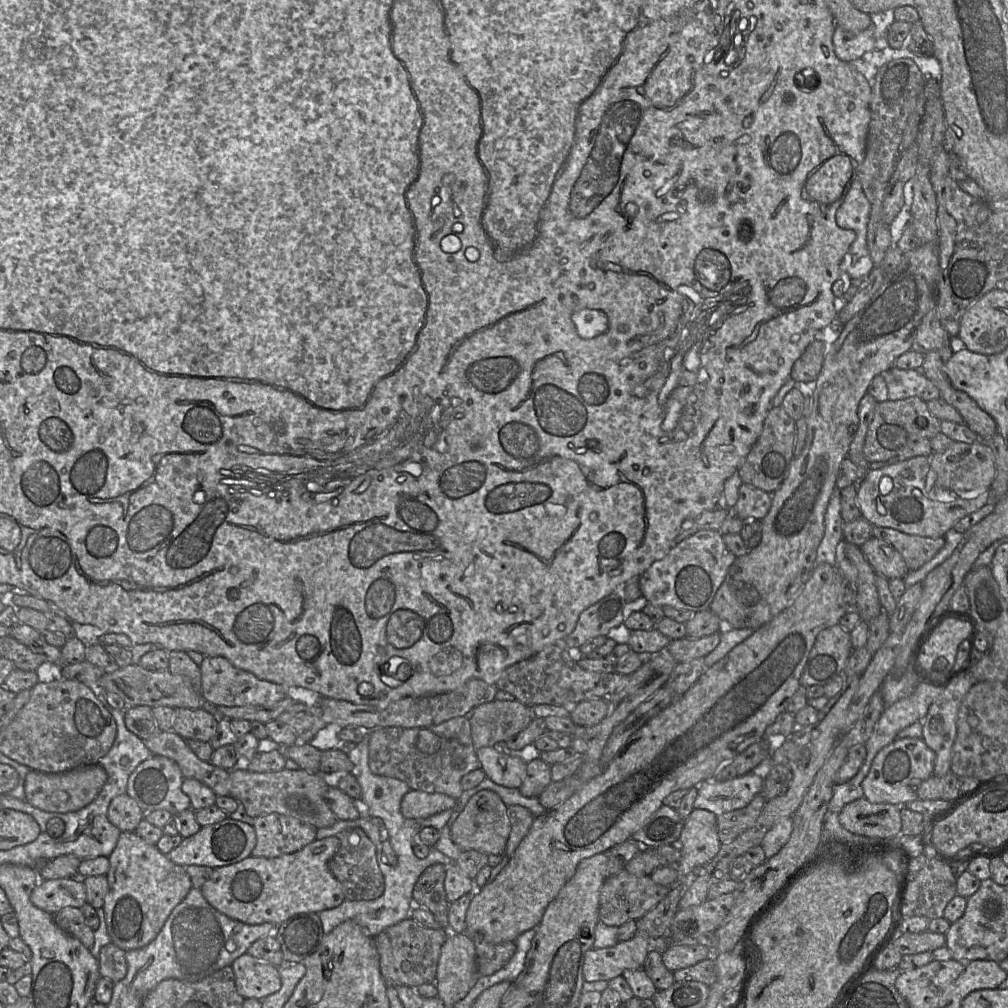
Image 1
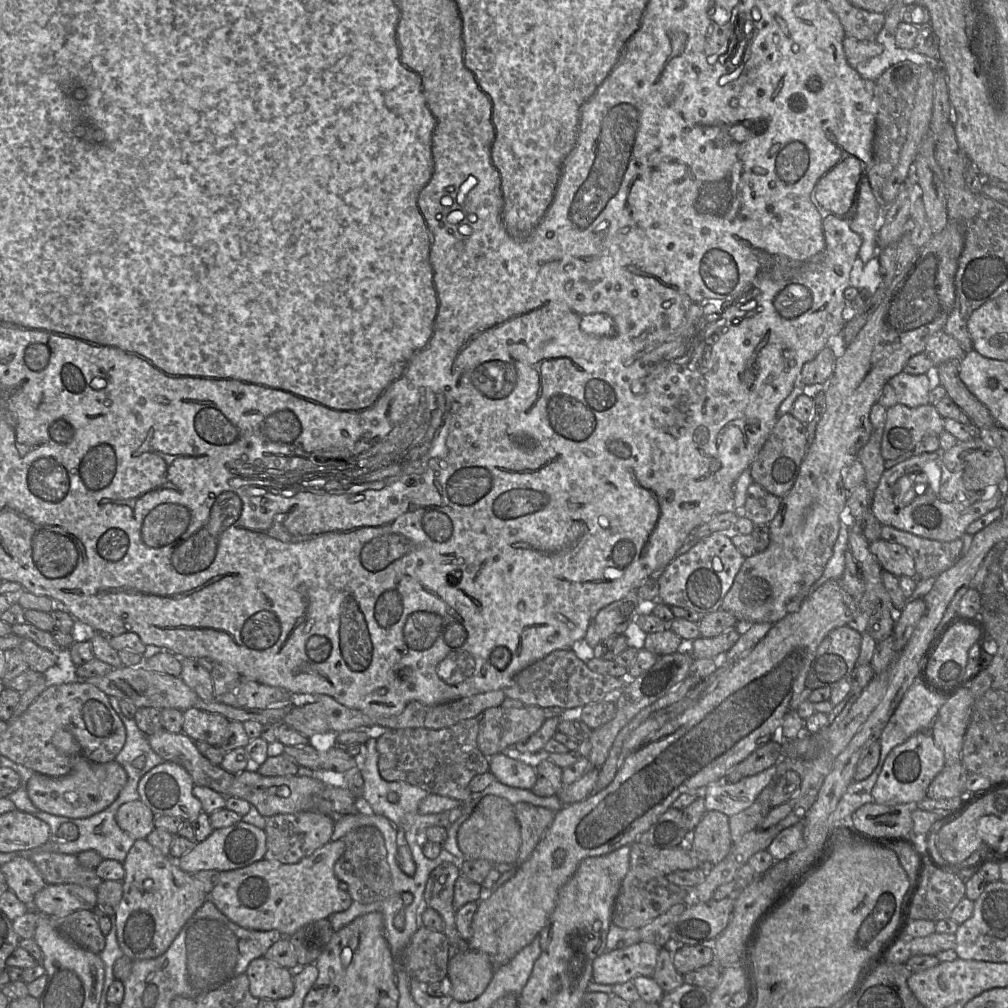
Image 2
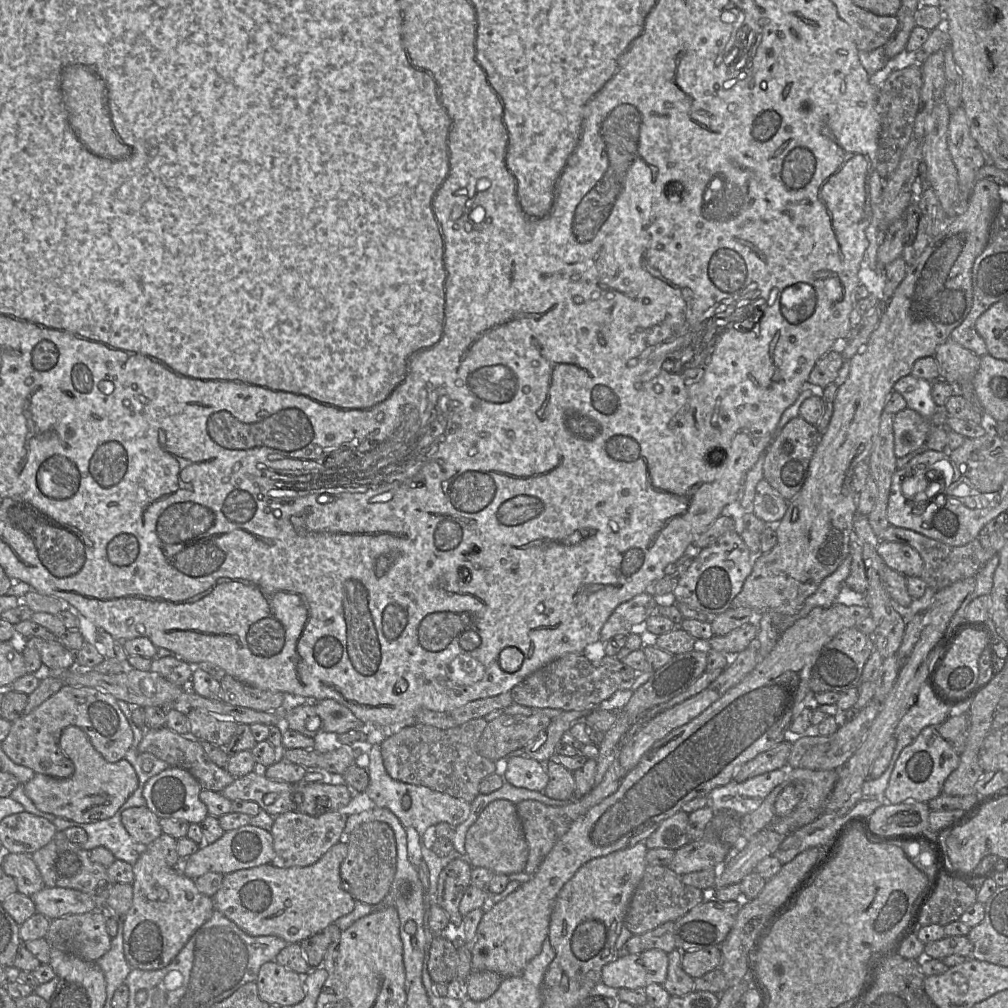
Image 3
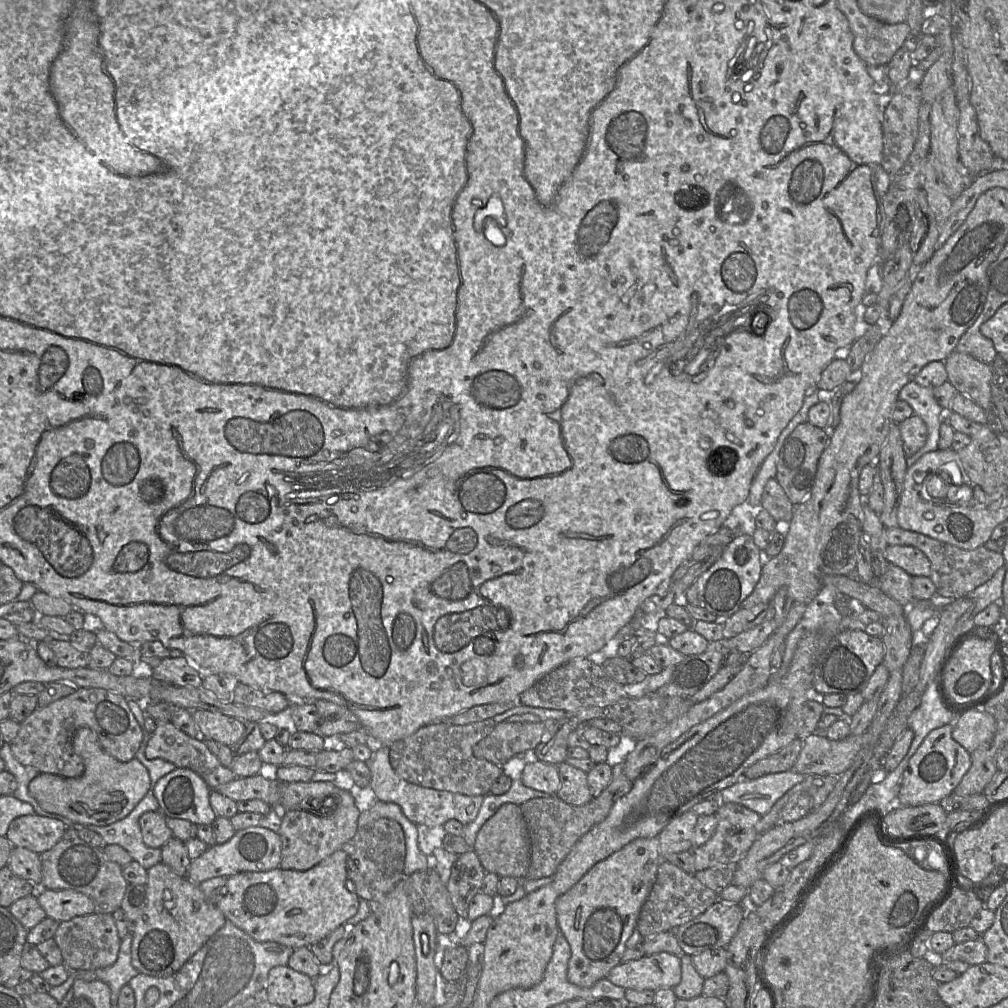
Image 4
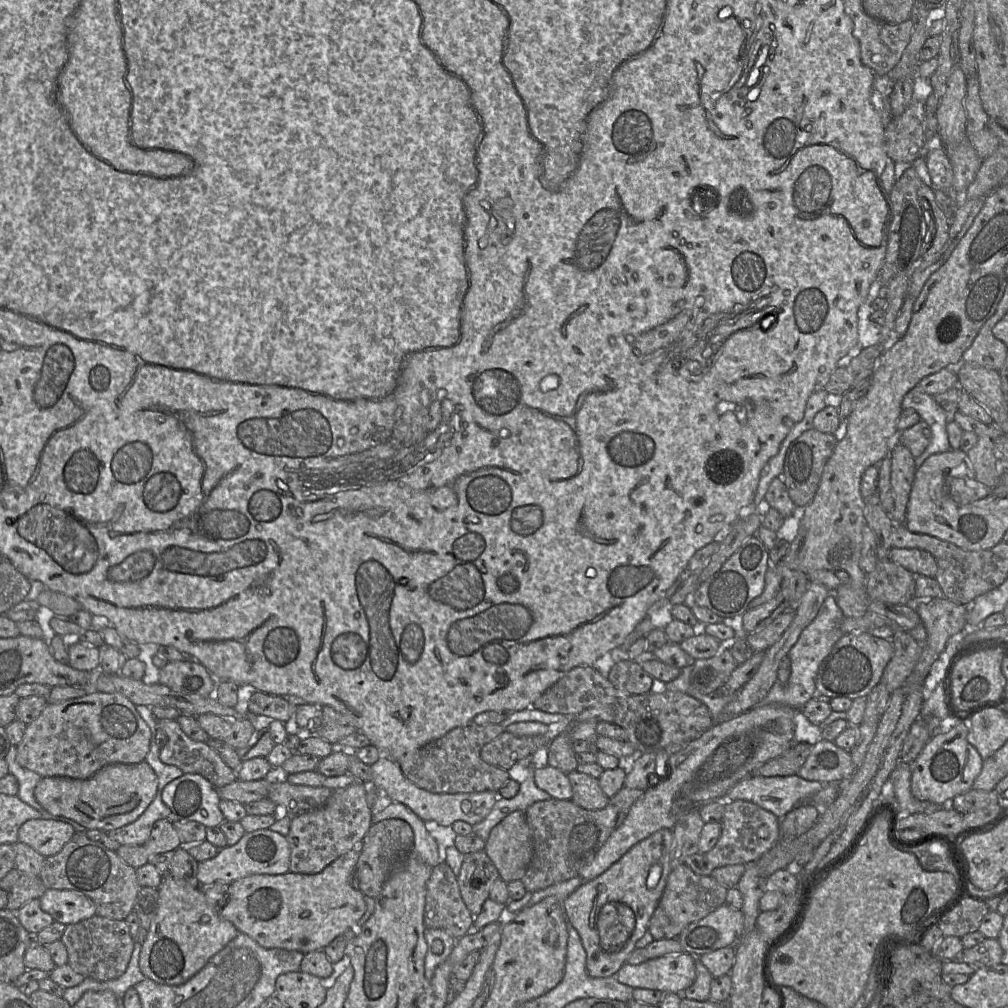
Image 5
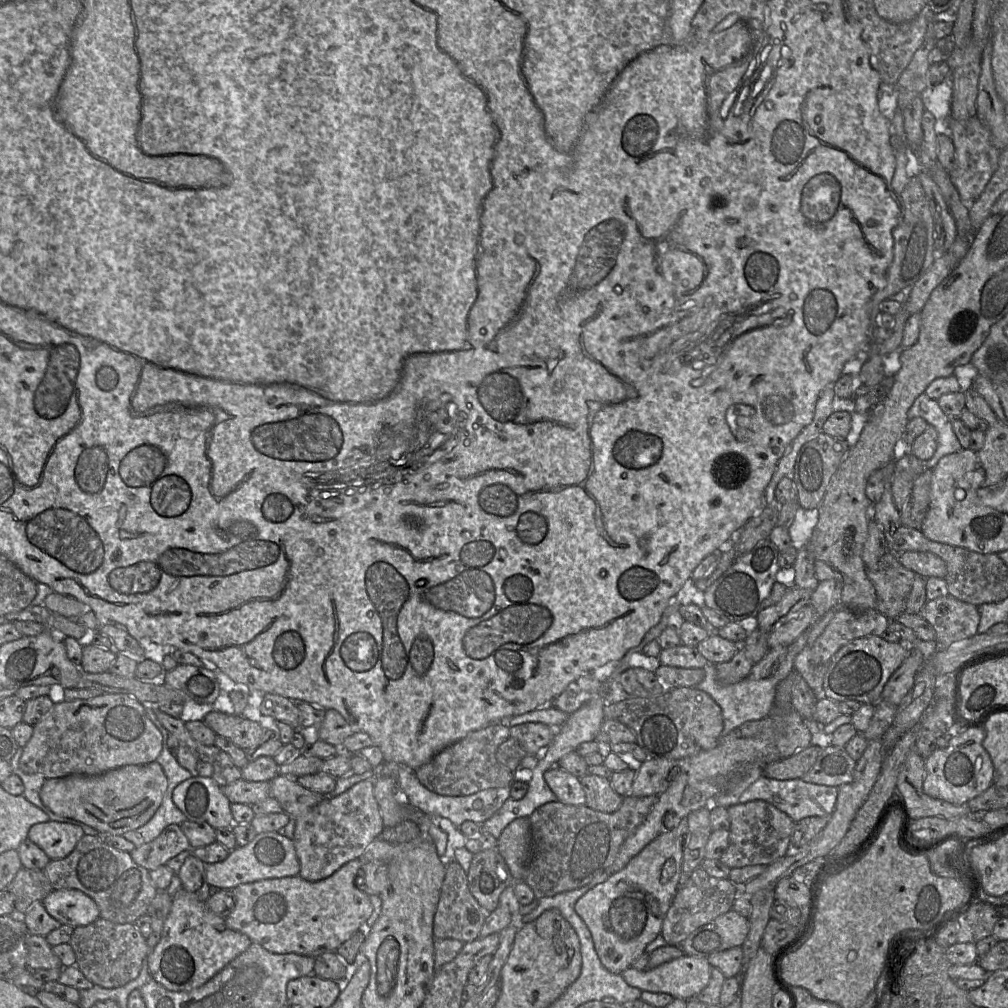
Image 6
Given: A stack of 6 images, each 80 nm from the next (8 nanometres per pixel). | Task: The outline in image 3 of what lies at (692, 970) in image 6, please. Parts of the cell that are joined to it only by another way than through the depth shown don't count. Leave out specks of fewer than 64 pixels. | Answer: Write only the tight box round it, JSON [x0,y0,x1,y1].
[601,950,668,989]

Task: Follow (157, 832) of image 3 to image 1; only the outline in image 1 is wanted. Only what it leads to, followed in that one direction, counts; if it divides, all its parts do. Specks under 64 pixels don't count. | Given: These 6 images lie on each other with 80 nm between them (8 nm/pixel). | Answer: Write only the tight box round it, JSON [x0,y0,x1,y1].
[107,793,145,832]

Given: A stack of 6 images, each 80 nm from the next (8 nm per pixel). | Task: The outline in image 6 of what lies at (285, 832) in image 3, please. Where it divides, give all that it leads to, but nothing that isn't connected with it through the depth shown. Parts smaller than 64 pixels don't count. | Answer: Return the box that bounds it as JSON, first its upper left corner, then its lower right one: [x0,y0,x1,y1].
[292,780,385,882]

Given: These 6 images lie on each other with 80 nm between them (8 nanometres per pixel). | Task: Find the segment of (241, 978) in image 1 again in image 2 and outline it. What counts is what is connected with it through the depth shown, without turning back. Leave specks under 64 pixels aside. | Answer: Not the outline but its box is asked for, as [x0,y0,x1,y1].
[245,957,294,1002]

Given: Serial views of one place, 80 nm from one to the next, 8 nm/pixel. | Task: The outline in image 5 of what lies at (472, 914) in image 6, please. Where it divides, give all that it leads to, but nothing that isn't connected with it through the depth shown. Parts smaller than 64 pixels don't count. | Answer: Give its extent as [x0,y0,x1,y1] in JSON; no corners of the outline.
[425,863,475,939]

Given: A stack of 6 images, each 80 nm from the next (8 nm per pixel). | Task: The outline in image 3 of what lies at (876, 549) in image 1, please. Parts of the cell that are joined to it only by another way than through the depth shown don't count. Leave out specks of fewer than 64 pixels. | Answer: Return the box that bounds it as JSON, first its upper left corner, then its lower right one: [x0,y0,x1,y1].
[877,541,924,578]

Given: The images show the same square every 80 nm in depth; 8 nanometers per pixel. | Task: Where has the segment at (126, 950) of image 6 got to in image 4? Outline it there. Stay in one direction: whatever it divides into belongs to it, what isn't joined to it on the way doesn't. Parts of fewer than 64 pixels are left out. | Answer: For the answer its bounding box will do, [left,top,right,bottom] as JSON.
[53,912,122,971]

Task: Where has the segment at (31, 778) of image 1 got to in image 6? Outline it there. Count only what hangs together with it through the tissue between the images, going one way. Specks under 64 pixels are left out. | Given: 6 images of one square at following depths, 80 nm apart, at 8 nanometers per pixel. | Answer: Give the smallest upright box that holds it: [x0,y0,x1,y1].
[40,763,168,835]

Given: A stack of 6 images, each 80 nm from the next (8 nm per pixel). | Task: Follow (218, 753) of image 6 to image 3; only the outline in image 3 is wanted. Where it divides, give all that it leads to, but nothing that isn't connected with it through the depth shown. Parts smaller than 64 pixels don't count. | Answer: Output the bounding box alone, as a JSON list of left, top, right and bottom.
[139,726,235,793]

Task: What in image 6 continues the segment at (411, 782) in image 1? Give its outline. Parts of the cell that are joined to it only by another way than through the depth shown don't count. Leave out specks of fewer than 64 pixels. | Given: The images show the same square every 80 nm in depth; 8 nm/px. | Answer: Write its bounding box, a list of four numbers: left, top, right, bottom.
[413,724,515,796]

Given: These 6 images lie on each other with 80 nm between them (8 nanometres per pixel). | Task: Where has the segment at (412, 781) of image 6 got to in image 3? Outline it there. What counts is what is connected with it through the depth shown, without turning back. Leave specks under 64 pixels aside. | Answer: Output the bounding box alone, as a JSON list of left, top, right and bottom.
[365,743,470,836]

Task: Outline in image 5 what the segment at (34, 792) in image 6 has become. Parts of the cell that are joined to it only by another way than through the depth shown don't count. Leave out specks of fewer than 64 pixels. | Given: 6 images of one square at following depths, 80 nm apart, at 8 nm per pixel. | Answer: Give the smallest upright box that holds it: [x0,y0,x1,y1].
[4,745,65,822]

